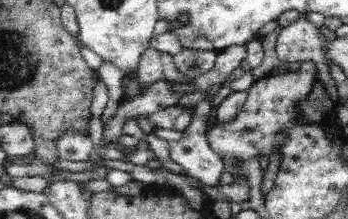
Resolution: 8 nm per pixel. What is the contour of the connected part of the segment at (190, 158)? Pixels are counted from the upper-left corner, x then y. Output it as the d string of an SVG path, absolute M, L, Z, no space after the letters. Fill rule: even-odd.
M207 101L197 103L193 120L184 130L183 139L170 145L169 158L181 164L185 174L211 191L213 187L219 186L219 176L225 164L207 142L205 128L207 128L206 120L209 118L209 108Z

